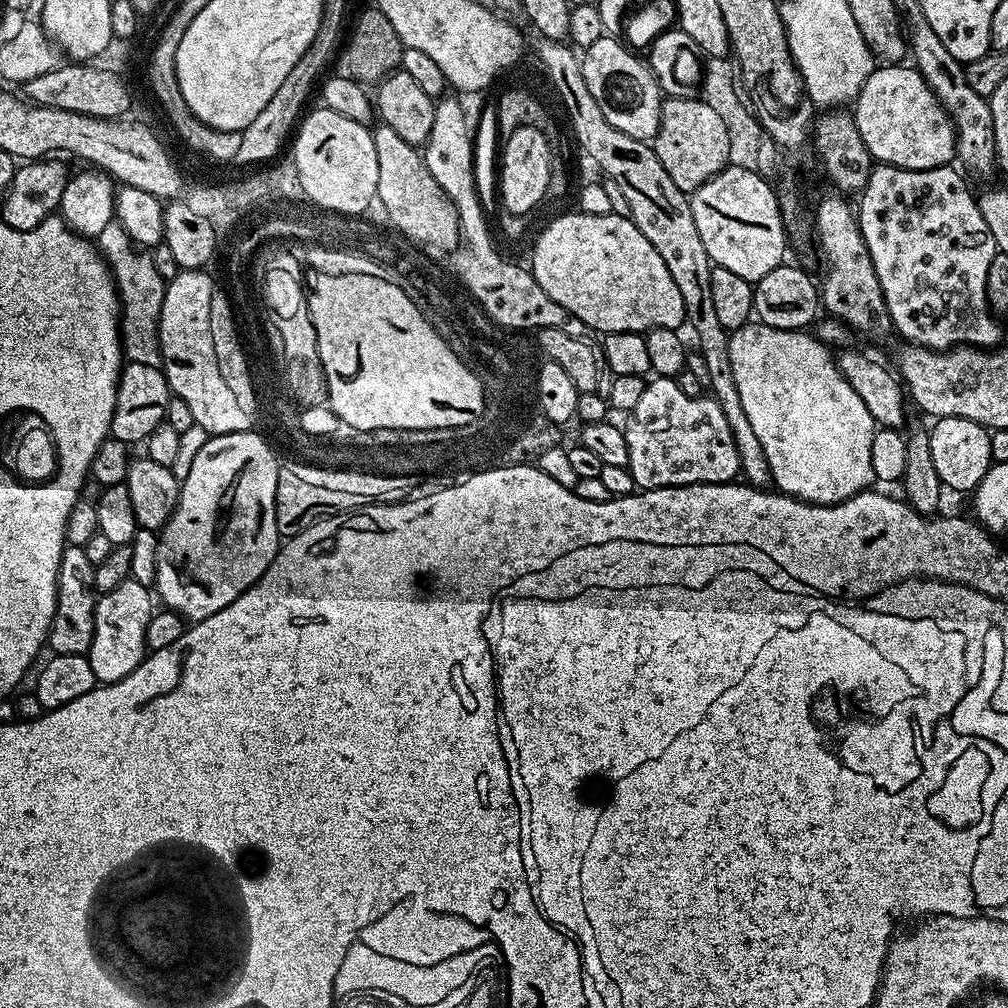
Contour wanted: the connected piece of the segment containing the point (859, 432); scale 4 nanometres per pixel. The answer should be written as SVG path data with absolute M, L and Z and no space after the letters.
M749 322L729 335L728 349L730 350L730 370L734 370L734 383L738 385L738 398L742 402L742 410L746 410L746 418L750 418L750 426L754 426L754 434L758 434L758 442L762 442L762 450L766 450L766 462L770 462L772 484L779 491L785 496L795 496L796 499L804 500L808 504L837 504L873 487L876 475L874 466L870 462L870 446L874 442L878 425L870 414L870 410L866 410L862 398L858 398L854 386L846 382L846 378L840 372L837 357L828 353L831 352L829 345L822 343L816 339L815 335L804 330L787 332L759 322Z

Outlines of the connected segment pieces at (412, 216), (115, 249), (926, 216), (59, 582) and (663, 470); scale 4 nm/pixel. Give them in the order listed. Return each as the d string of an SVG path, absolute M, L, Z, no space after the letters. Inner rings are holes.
M377 123L375 127L371 129L371 133L374 150L378 154L376 200L392 219L391 227L417 245L425 244L425 249L455 249L462 240L456 207L448 201L448 195L440 189L438 182L434 182L430 170L424 164L421 149L398 138L398 134L390 130L390 126Z
M113 222L110 226L105 226L102 234L98 237L98 251L104 257L104 263L107 264L109 272L112 274L112 283L116 285L116 294L118 297L118 315L120 317L121 330L121 349L125 359L129 362L139 362L142 365L161 367L163 360L160 354L160 311L162 310L162 298L166 282L162 274L154 267L151 255L147 251L141 250L126 234L119 222Z
M877 163L872 169L866 186L858 196L858 199L860 199L860 208L858 207L860 233L870 250L870 258L874 262L874 270L878 274L878 282L882 286L882 294L892 319L895 335L900 335L901 341L920 344L924 348L935 348L937 350L947 350L961 346L994 348L1001 343L1000 324L995 320L997 317L988 304L986 280L991 259L997 254L996 243L990 234L990 226L986 226L986 218L982 218L977 197L974 192L972 196L967 182L963 180L965 177L955 167L953 168L952 166L945 166L943 168L931 168L930 170L906 170L905 168L895 168L892 164Z
M68 544L62 558L58 562L58 578L56 579L56 613L48 631L47 647L55 655L85 655L94 638L94 610L98 593L94 586L96 565L86 558L86 550L78 545Z
M652 378L647 381L642 390L642 399L638 401L638 406L627 413L628 424L623 425L626 446L628 447L628 471L632 473L637 489L647 490L650 488L677 488L687 484L726 484L735 481L741 475L740 459L738 458L738 446L734 446L734 434L730 432L730 425L726 422L726 414L722 414L722 406L711 395L703 394L698 397L691 397L682 394L682 390L676 385L672 378Z

